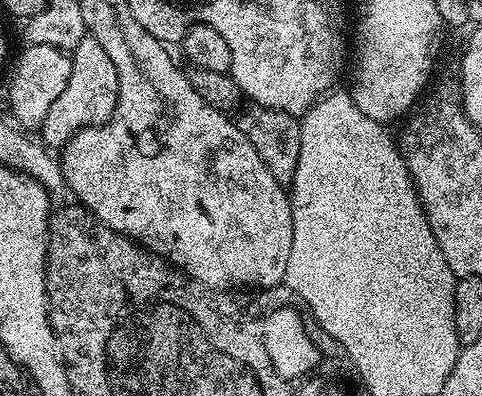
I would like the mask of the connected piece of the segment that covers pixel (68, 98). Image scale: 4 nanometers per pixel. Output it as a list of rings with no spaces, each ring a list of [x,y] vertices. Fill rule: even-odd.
[[[88,36],[79,40],[79,44],[71,51],[71,77],[67,80],[67,88],[63,88],[63,93],[53,101],[43,124],[39,127],[40,141],[49,148],[64,148],[73,139],[73,135],[80,132],[84,126],[99,126],[102,122],[107,122],[113,115],[118,92],[119,76],[115,72],[115,64],[111,64],[111,56],[103,52],[103,44]]]

